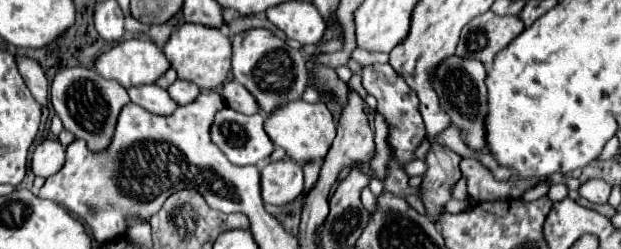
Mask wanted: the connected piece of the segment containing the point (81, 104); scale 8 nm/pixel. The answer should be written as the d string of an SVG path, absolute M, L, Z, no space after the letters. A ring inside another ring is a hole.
M71 67L63 69L55 75L51 83L51 105L59 119L63 121L65 129L75 133L77 139L85 139L91 151L101 151L109 145L113 137L117 115L123 105L129 103L127 91L117 83L103 79L95 69L87 67Z

